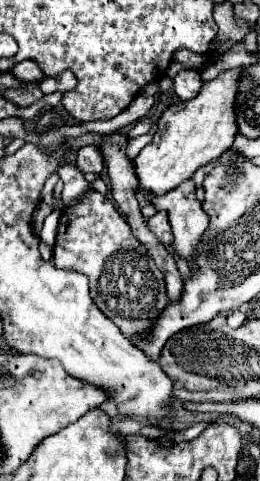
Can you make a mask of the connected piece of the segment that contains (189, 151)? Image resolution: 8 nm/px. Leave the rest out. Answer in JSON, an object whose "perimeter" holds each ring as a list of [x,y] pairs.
{"perimeter":[[[232,68],[232,70],[220,72],[214,80],[210,80],[202,86],[202,92],[196,98],[192,98],[188,102],[176,102],[160,116],[158,132],[156,132],[154,140],[136,156],[136,174],[140,180],[140,188],[150,190],[152,194],[166,194],[168,190],[176,188],[184,180],[192,178],[192,174],[200,166],[204,166],[206,162],[214,162],[224,150],[228,150],[232,146],[232,142],[238,134],[236,96],[238,96],[238,80],[242,78],[242,74],[244,74],[242,68]]]}

